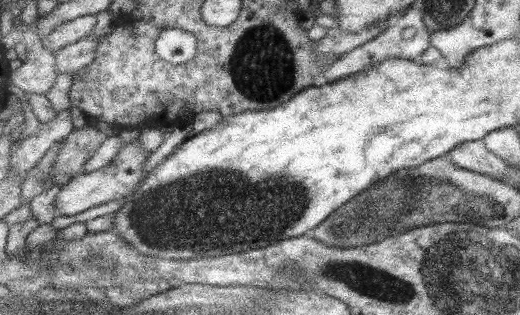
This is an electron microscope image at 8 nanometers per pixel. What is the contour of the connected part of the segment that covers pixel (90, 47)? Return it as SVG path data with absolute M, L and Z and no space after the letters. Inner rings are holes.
M92 33L80 42L72 44L66 49L56 53L57 69L60 73L76 73L92 64L97 57L100 37L93 36Z

